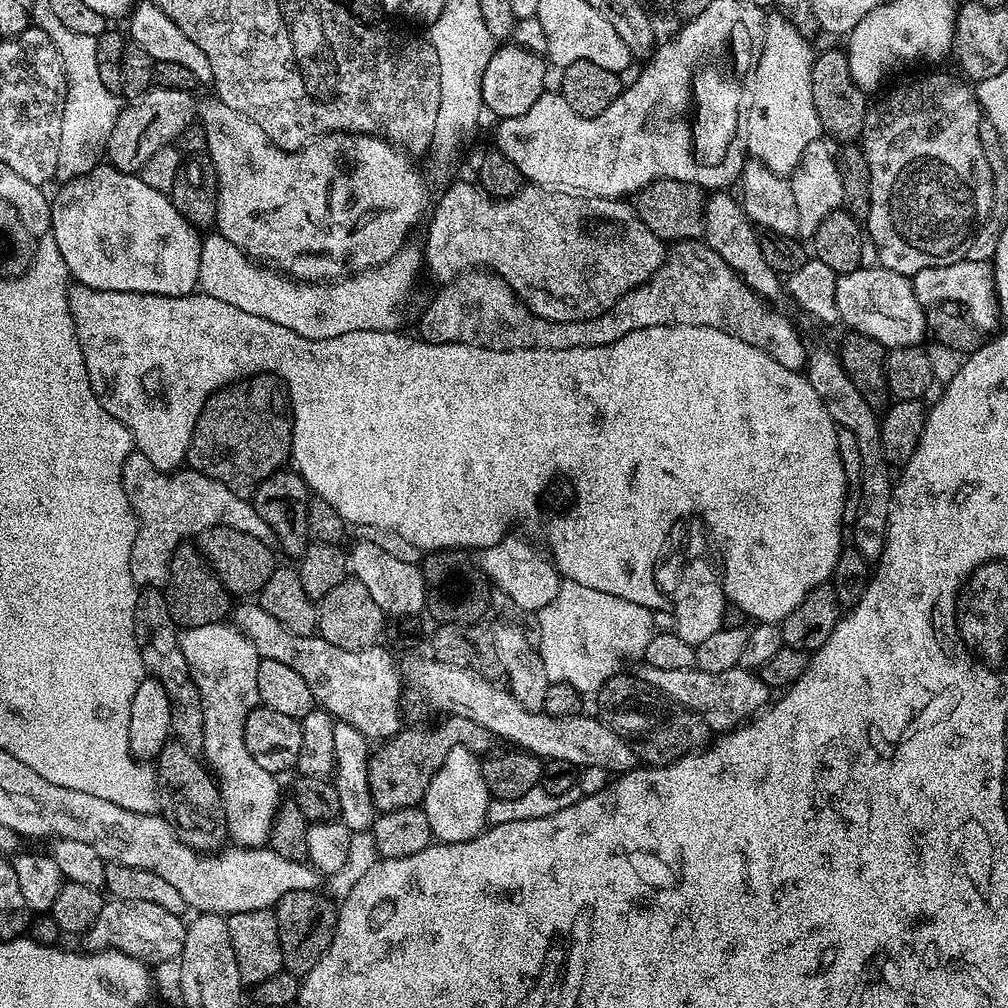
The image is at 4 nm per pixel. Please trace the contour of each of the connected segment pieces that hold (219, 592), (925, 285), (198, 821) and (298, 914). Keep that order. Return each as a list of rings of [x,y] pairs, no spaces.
[[[192,542],[180,544],[174,550],[168,563],[168,582],[163,593],[170,610],[170,618],[180,630],[227,621],[234,607],[233,597],[212,573],[212,568],[204,560],[199,547]]]
[[[958,258],[953,264],[930,266],[926,270],[918,270],[918,274],[914,274],[910,279],[914,298],[918,298],[918,302],[923,304],[925,309],[931,310],[944,305],[955,306],[957,309],[964,308],[960,309],[963,315],[984,334],[991,333],[999,325],[1000,314],[996,306],[996,287],[991,263],[970,262]]]
[[[169,742],[154,757],[158,808],[180,841],[196,852],[211,854],[225,847],[229,839],[226,810],[216,777],[202,763],[197,753],[178,742]]]
[[[294,890],[282,897],[274,909],[278,922],[278,942],[282,946],[283,971],[303,978],[326,954],[336,933],[338,908],[319,891]]]

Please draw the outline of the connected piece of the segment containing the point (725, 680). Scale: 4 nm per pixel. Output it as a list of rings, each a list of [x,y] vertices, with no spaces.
[[[644,664],[638,672],[653,692],[659,692],[675,704],[689,708],[697,716],[702,717],[713,733],[723,734],[739,728],[764,711],[770,703],[770,690],[765,686],[755,671],[739,666],[730,670],[722,670],[718,674],[703,672],[701,668],[686,670],[658,670],[658,666]]]

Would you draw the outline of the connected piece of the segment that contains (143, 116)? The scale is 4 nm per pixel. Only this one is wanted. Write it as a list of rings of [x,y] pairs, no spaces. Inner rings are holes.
[[[151,87],[141,96],[135,97],[120,112],[114,126],[107,131],[108,144],[107,163],[119,172],[139,173],[145,162],[156,153],[175,143],[182,130],[189,128],[197,119],[198,104],[192,92],[170,90],[169,88]]]

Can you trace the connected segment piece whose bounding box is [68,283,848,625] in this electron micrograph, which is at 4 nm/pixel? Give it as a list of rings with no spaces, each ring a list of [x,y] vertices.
[[[73,283],[68,290],[68,305],[70,306],[70,314],[74,318],[78,342],[82,346],[82,354],[86,358],[88,377],[98,402],[102,402],[106,414],[118,418],[118,422],[122,422],[122,426],[126,426],[126,430],[130,430],[135,451],[141,452],[160,472],[175,473],[187,461],[188,447],[192,441],[194,426],[198,422],[198,414],[202,414],[206,402],[214,393],[228,387],[229,384],[235,384],[237,380],[247,380],[249,376],[271,374],[277,376],[283,382],[288,394],[288,402],[291,405],[290,415],[294,425],[294,439],[290,460],[294,465],[295,471],[300,473],[301,478],[303,478],[309,489],[315,495],[321,496],[326,502],[330,502],[330,506],[334,506],[334,510],[338,510],[340,517],[349,525],[378,526],[378,530],[390,530],[402,538],[406,538],[406,542],[414,542],[414,546],[418,546],[421,550],[435,550],[438,548],[458,548],[461,550],[473,550],[472,548],[476,548],[475,550],[483,550],[494,546],[504,539],[505,536],[509,535],[511,528],[508,527],[515,520],[520,522],[525,519],[524,508],[532,508],[532,500],[536,500],[536,492],[540,492],[540,488],[544,488],[544,480],[548,480],[548,472],[556,472],[556,468],[560,468],[560,472],[568,472],[568,476],[572,476],[572,480],[576,480],[576,488],[580,488],[580,504],[576,504],[576,532],[568,532],[568,524],[556,524],[556,532],[552,532],[550,556],[555,563],[556,571],[560,573],[564,580],[578,582],[578,586],[590,586],[590,590],[602,590],[602,594],[614,594],[614,598],[636,600],[638,606],[644,606],[652,613],[673,611],[673,602],[660,600],[661,593],[656,592],[656,588],[652,588],[651,582],[648,581],[648,544],[652,544],[652,536],[656,536],[656,528],[664,528],[664,524],[668,524],[668,520],[672,520],[672,516],[680,516],[680,512],[692,512],[692,508],[700,508],[700,512],[704,512],[704,516],[708,516],[712,528],[716,528],[716,536],[720,536],[720,544],[724,544],[724,556],[728,556],[728,568],[722,574],[722,585],[724,595],[727,597],[727,603],[733,609],[736,607],[738,611],[745,612],[748,616],[753,616],[753,621],[762,624],[779,625],[790,614],[790,610],[794,610],[794,606],[798,606],[798,602],[802,602],[802,598],[806,598],[806,594],[810,594],[810,590],[814,590],[820,584],[828,584],[831,581],[832,571],[840,557],[840,549],[846,540],[844,499],[848,496],[848,483],[846,482],[846,470],[842,466],[842,458],[836,449],[838,446],[838,438],[836,437],[838,426],[830,418],[822,398],[818,398],[818,390],[814,390],[814,386],[810,386],[808,377],[803,371],[782,366],[782,362],[778,362],[774,358],[770,358],[770,354],[766,354],[762,350],[742,342],[742,338],[734,338],[730,334],[726,334],[722,330],[714,330],[710,326],[682,326],[681,324],[678,326],[650,326],[646,330],[634,330],[630,334],[626,334],[626,338],[618,338],[618,342],[610,342],[606,346],[590,346],[589,348],[571,348],[570,350],[550,350],[549,348],[490,350],[489,348],[470,346],[469,344],[431,344],[417,338],[415,335],[412,335],[413,337],[403,336],[405,333],[400,330],[394,332],[354,330],[354,334],[338,334],[338,338],[311,340],[310,338],[302,338],[302,334],[294,334],[294,330],[286,330],[286,326],[278,326],[278,322],[270,322],[270,318],[258,318],[258,314],[246,314],[246,310],[238,310],[238,306],[230,306],[230,302],[221,302],[218,298],[210,298],[203,294],[159,296],[158,294],[146,294],[145,292],[94,290],[93,288],[87,288],[84,284]]]

